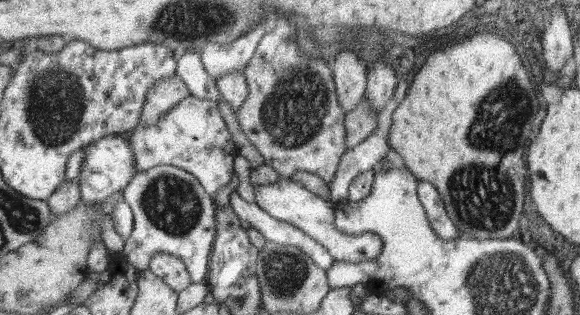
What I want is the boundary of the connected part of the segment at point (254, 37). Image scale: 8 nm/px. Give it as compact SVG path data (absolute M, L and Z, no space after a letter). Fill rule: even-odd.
M261 22L261 26L253 28L249 34L243 34L239 40L227 44L207 41L201 52L205 68L216 80L229 73L244 74L265 32L267 32L265 22Z

